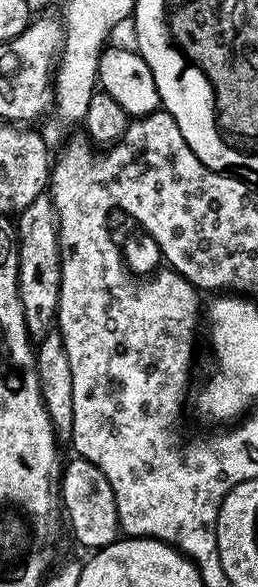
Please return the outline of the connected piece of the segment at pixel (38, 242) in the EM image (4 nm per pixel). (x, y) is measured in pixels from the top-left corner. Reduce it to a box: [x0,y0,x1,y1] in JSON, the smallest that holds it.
[17,194,61,342]

